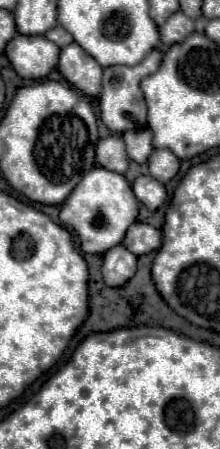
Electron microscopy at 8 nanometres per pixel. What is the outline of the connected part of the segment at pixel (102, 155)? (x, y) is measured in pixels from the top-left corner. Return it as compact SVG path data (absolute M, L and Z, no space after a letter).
M106 137L96 143L96 163L108 171L124 173L128 169L128 155L122 137Z

